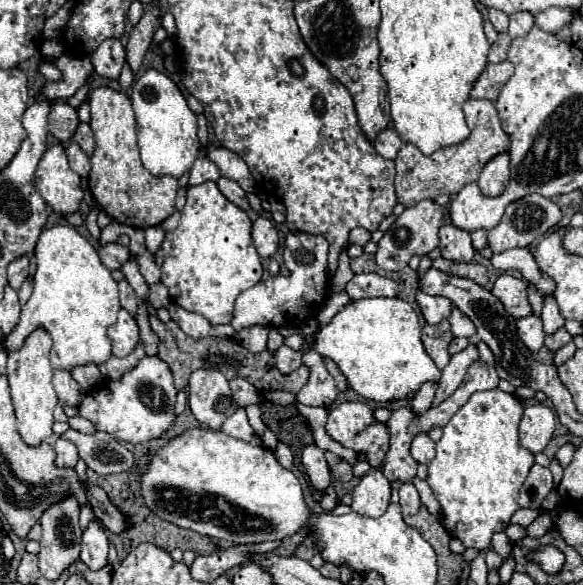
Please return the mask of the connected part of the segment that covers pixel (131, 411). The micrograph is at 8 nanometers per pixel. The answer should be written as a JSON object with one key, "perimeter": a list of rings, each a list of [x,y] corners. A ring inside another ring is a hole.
{"perimeter":[[[158,356],[142,358],[138,366],[122,376],[118,382],[104,382],[96,390],[84,396],[82,404],[78,406],[80,416],[88,418],[96,424],[96,430],[108,432],[116,440],[124,440],[130,444],[150,442],[160,438],[176,420],[174,414],[176,402],[176,388],[172,380],[172,372],[166,362]]]}

